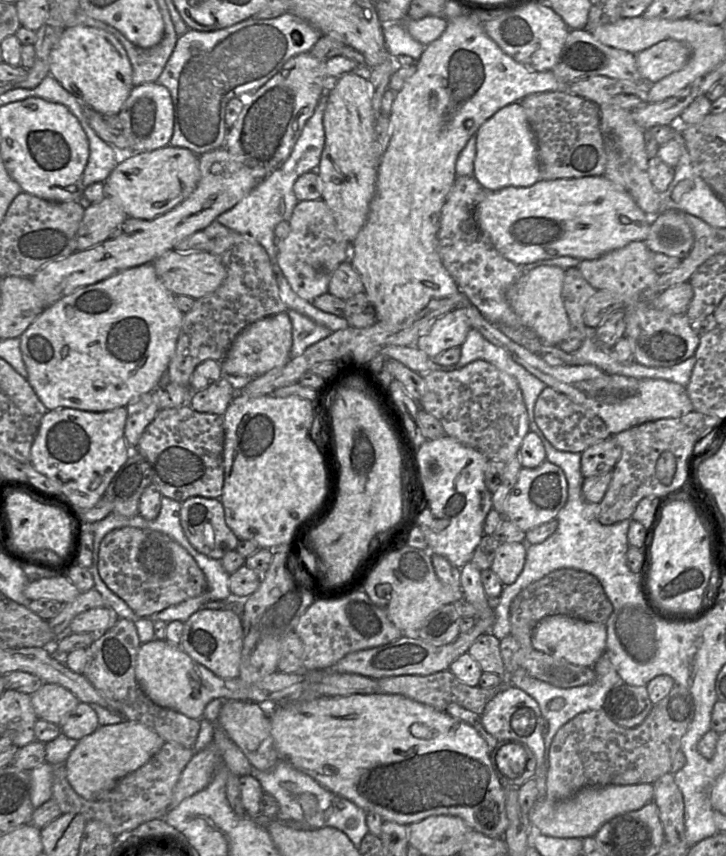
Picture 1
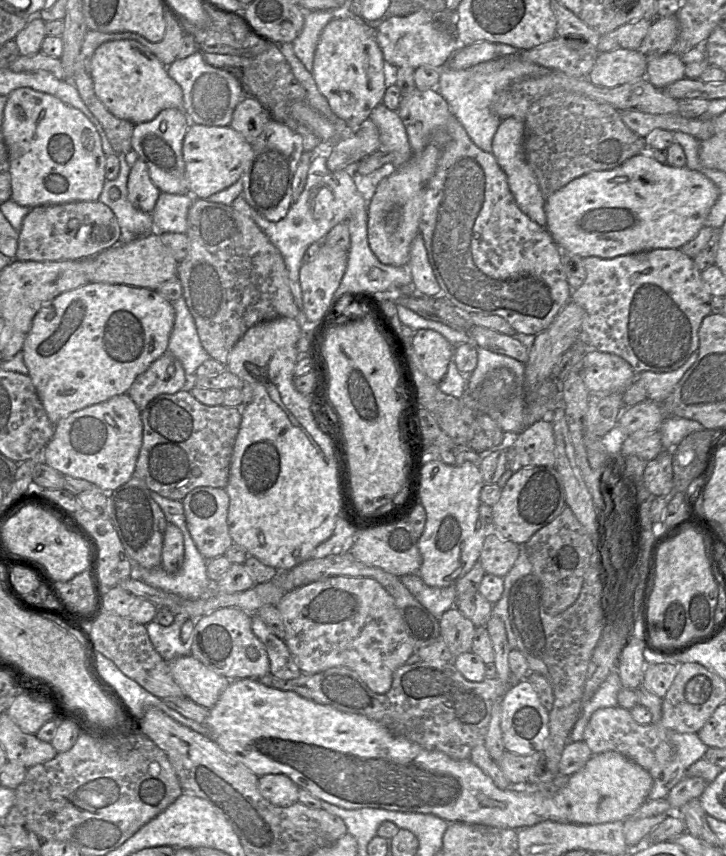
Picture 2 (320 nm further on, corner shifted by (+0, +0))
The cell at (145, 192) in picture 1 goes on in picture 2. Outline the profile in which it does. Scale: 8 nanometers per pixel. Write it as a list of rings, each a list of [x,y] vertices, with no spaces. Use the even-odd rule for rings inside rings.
[[[190,125],[183,140],[182,155],[188,193],[195,198],[207,199],[222,191],[237,180],[247,170],[252,158],[252,145],[230,126]]]

